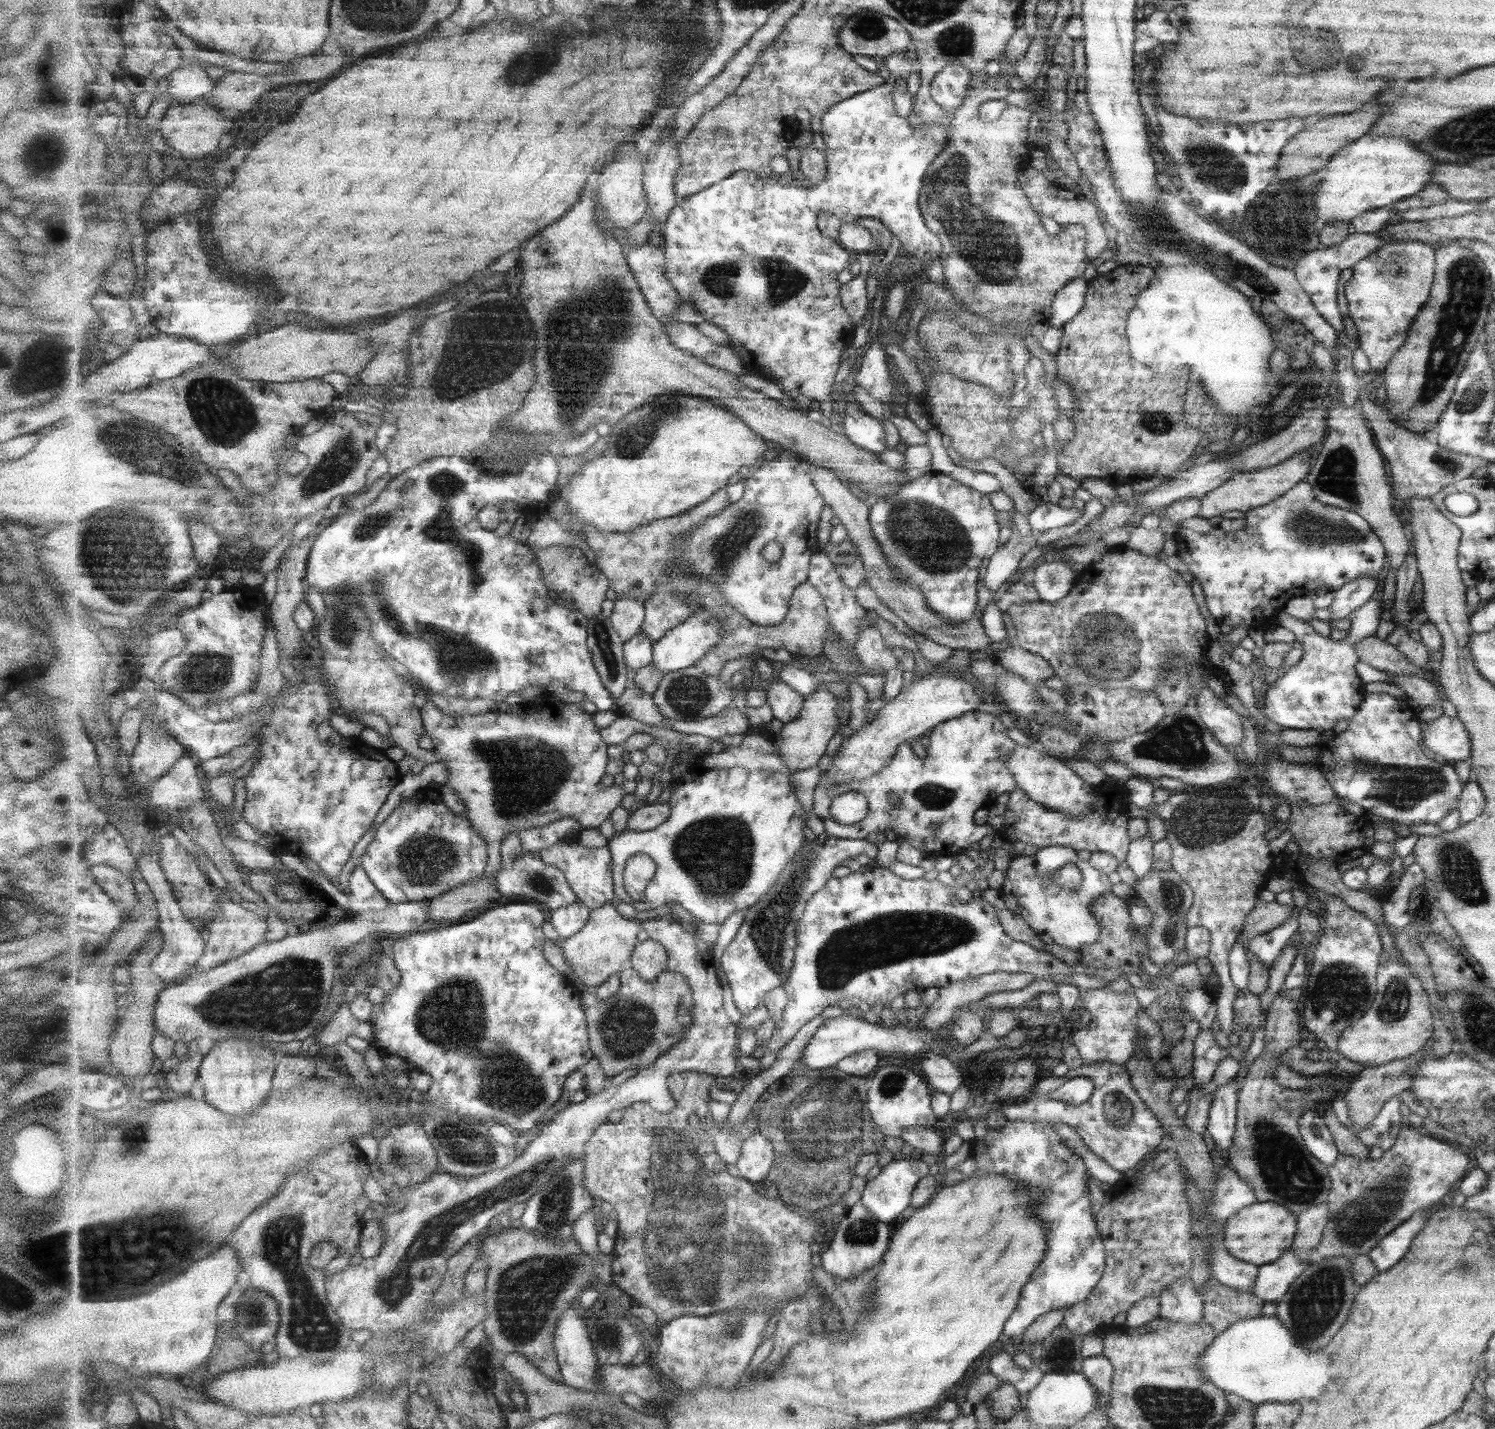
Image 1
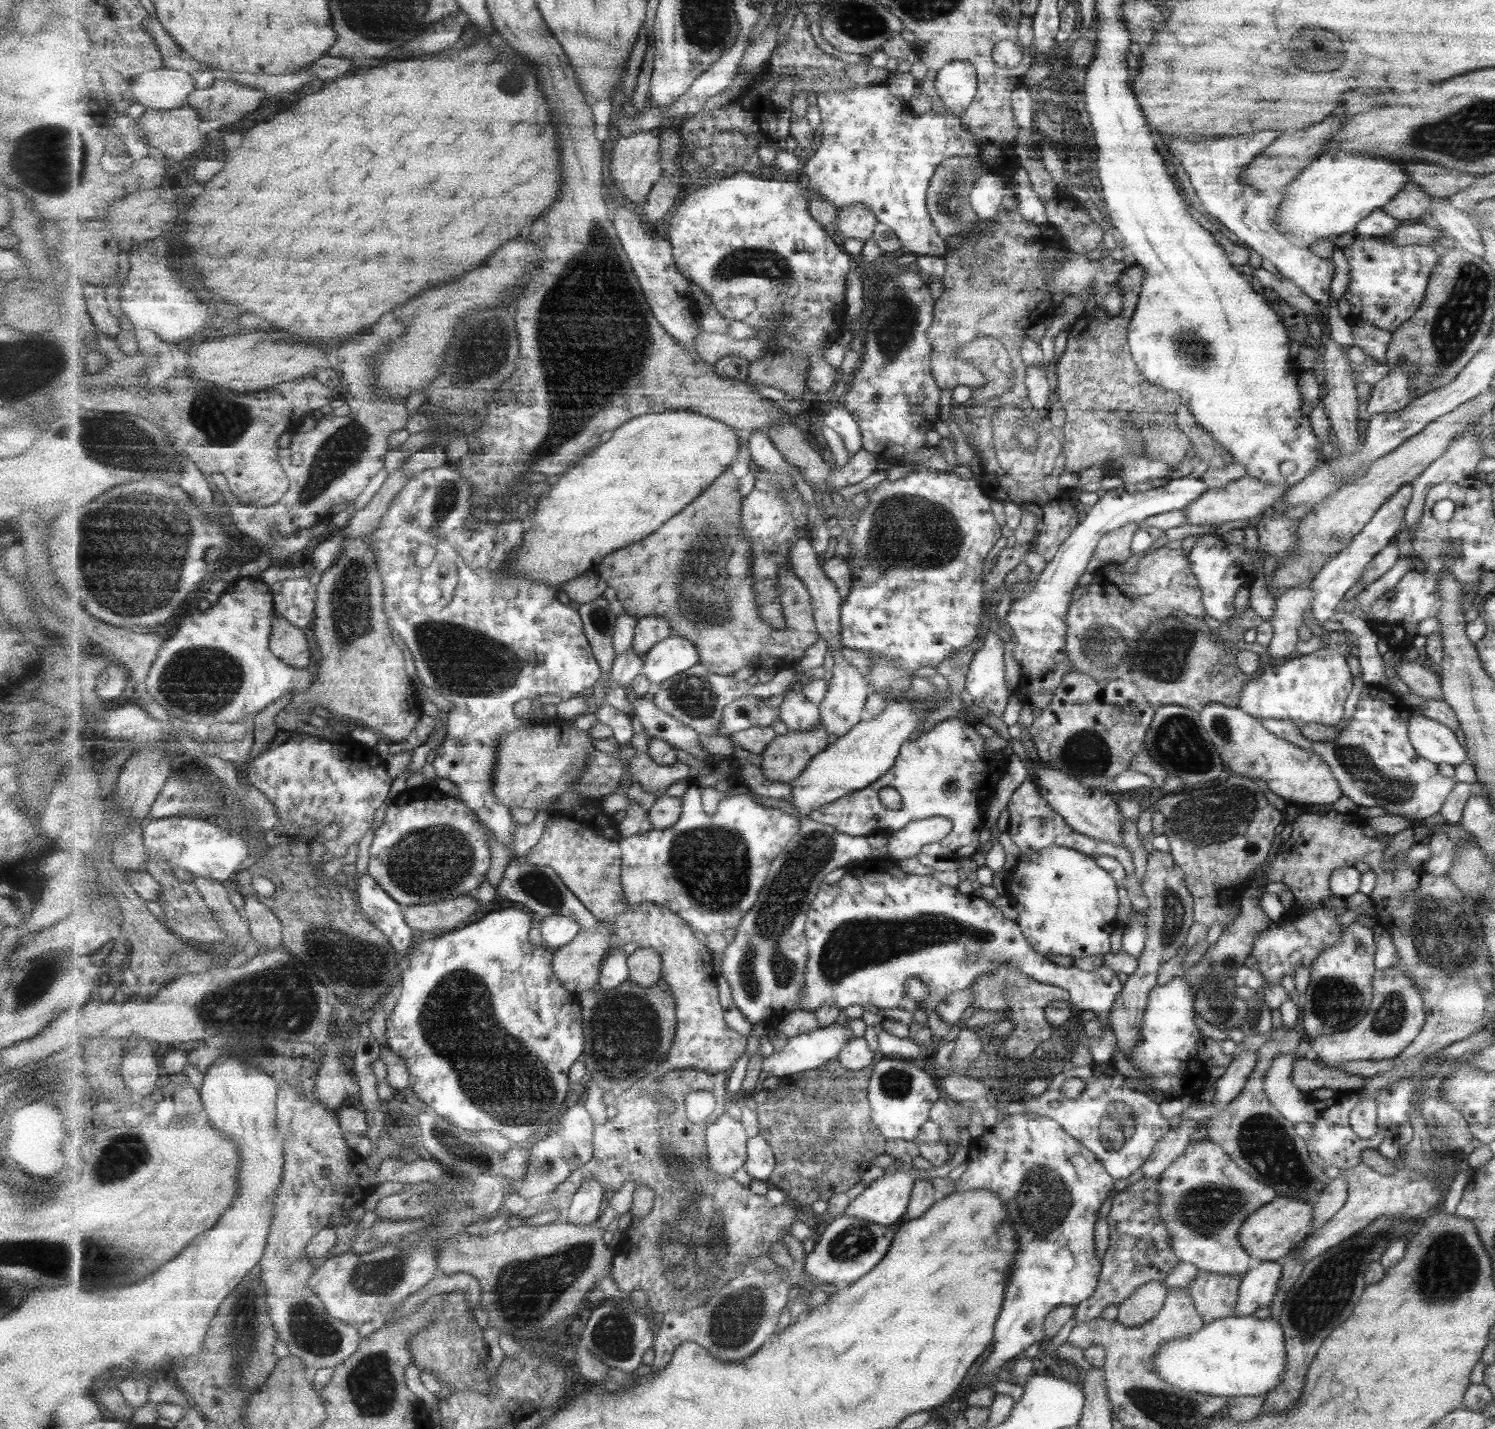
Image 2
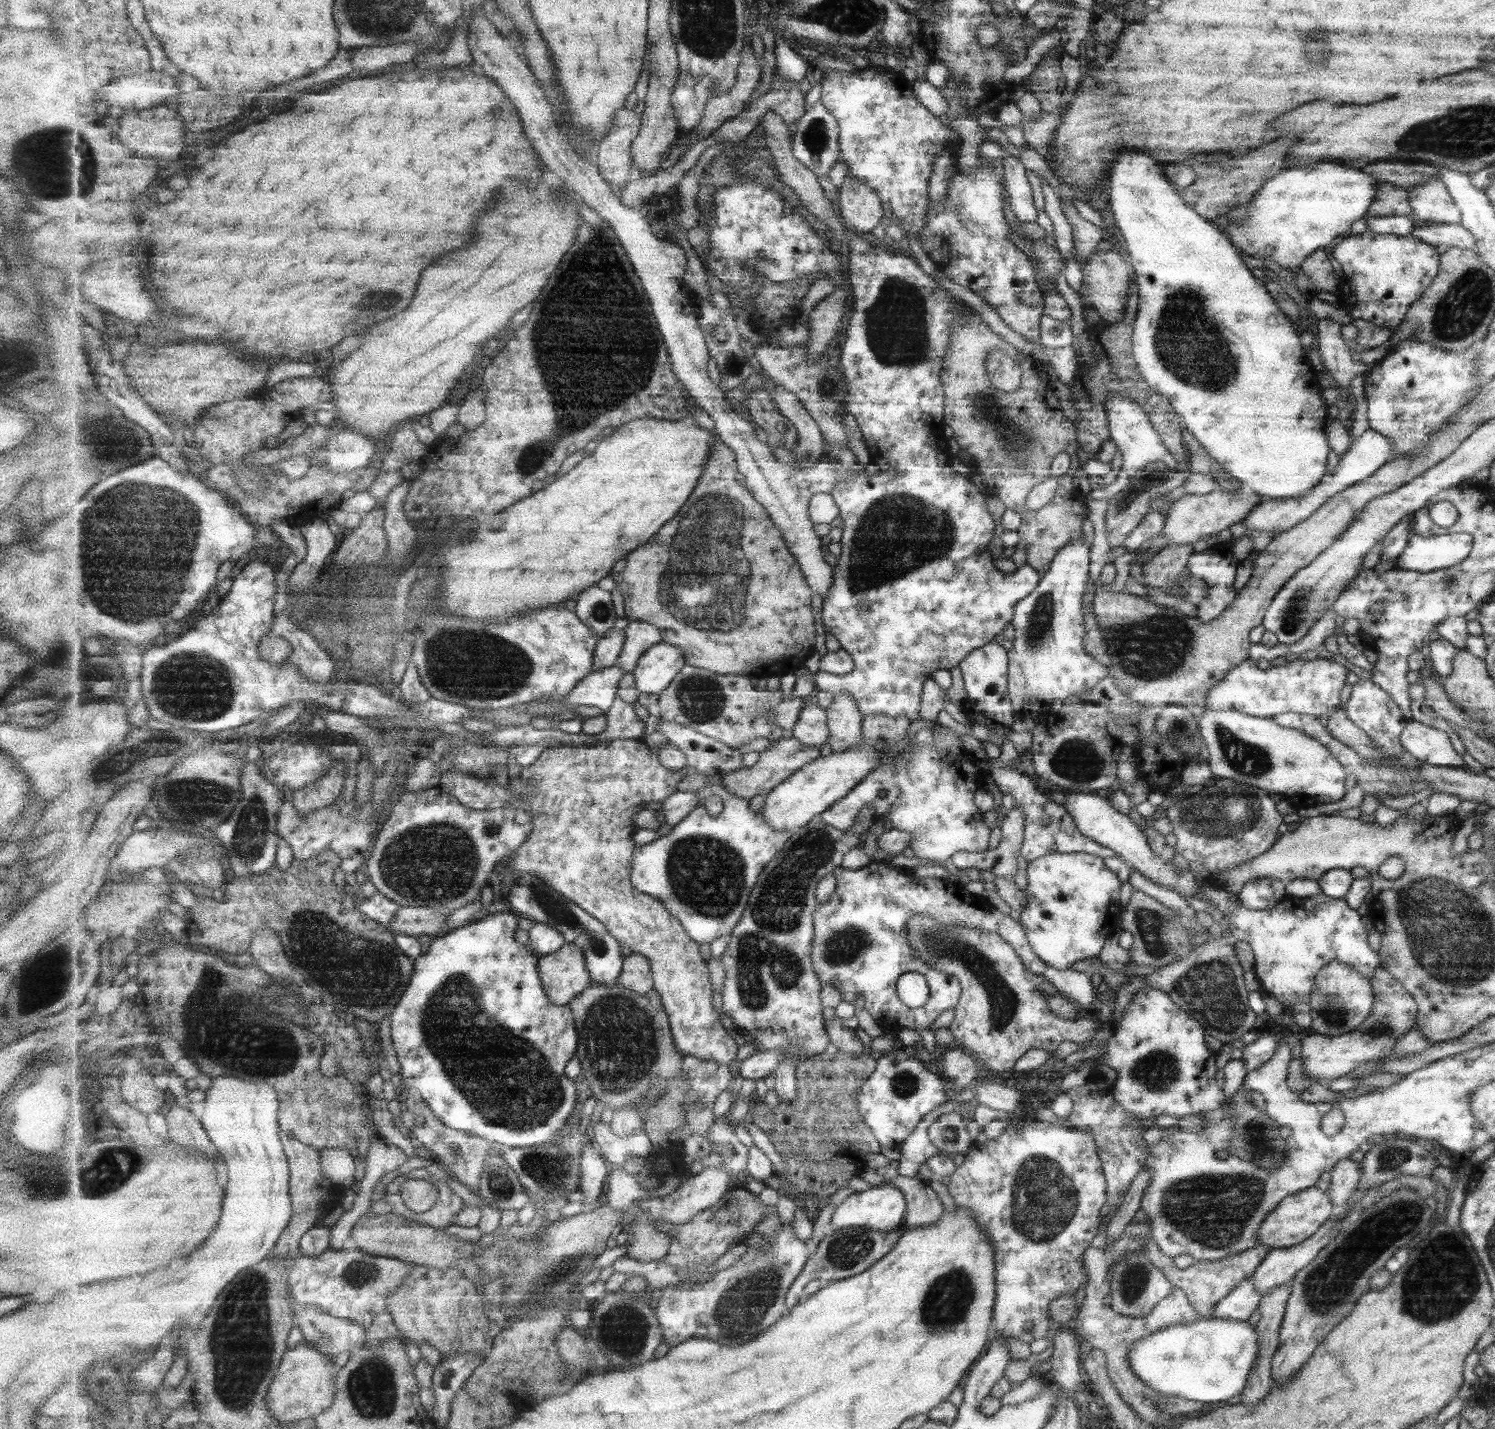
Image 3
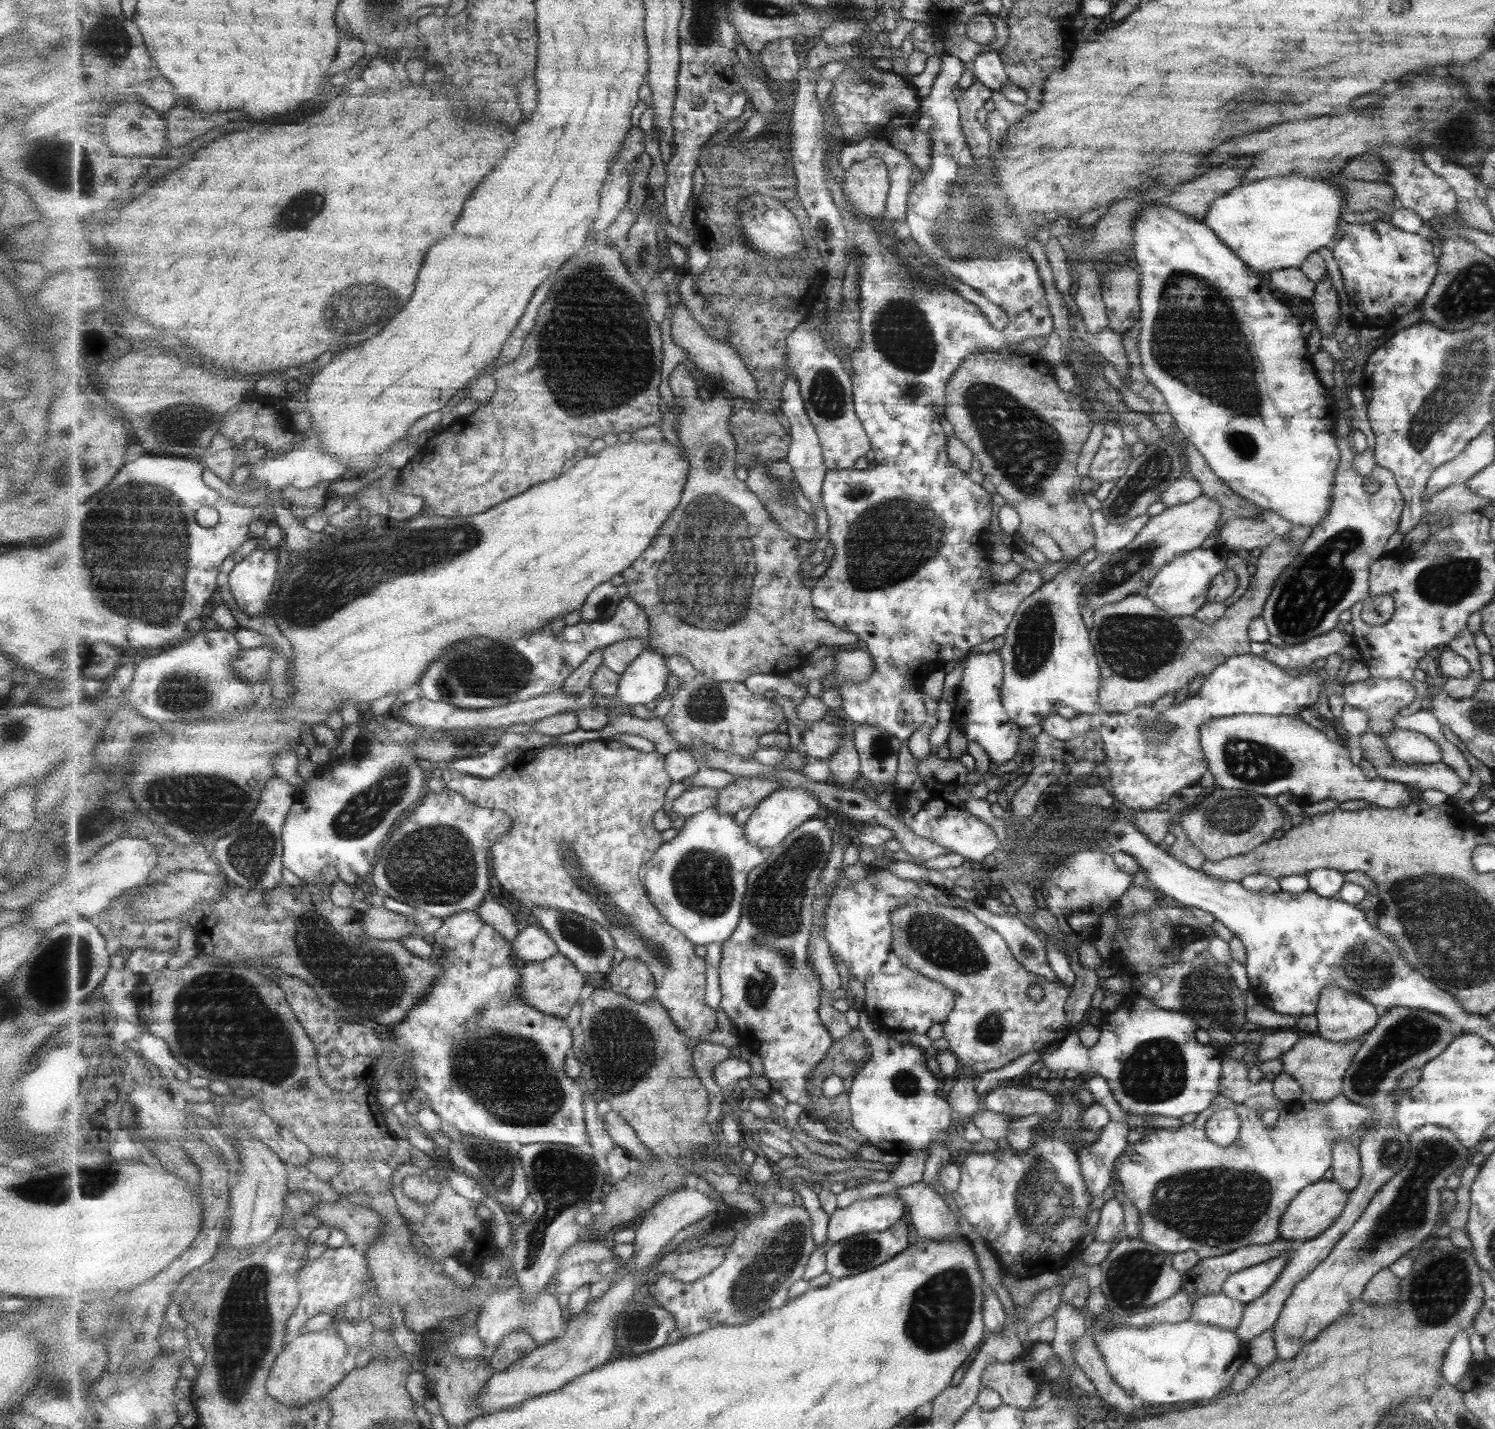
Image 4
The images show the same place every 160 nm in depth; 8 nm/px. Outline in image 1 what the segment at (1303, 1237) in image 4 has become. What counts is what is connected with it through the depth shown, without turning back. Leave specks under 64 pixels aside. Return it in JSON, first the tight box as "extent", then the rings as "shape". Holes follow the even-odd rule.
{"extent":[1223,1201,1295,1267],"shape":[[[1257,1201],[1241,1210],[1237,1210],[1231,1218],[1227,1218],[1223,1226],[1223,1247],[1237,1261],[1242,1261],[1255,1267],[1274,1262],[1290,1249],[1295,1235],[1295,1215],[1289,1213],[1283,1206],[1270,1201]]]}

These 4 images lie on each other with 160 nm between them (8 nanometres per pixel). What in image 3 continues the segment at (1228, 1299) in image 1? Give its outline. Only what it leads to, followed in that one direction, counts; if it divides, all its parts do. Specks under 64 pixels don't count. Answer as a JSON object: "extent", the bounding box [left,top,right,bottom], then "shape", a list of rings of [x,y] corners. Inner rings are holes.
{"extent":[1139,1236,1268,1319],"shape":[[[1144,1236],[1142,1240],[1139,1240],[1139,1246],[1141,1246],[1141,1249],[1139,1249],[1140,1252],[1145,1254],[1145,1257],[1147,1257],[1147,1260],[1149,1260],[1149,1263],[1153,1267],[1163,1273],[1163,1276],[1170,1282],[1170,1285],[1182,1290],[1186,1294],[1186,1299],[1198,1314],[1199,1319],[1211,1319],[1215,1303],[1224,1296],[1227,1296],[1238,1282],[1248,1278],[1261,1261],[1263,1261],[1265,1254],[1268,1252],[1267,1247],[1256,1244],[1253,1248],[1237,1255],[1217,1261],[1193,1262],[1193,1265],[1185,1269],[1179,1269],[1173,1266],[1171,1259],[1159,1252],[1157,1246],[1152,1243],[1149,1236]]]}

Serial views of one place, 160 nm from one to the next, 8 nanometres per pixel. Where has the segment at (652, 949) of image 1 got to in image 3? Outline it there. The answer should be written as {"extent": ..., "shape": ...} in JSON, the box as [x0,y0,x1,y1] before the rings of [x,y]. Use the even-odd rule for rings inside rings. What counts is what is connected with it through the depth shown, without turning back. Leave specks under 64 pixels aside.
{"extent":[616,953,654,995],"shape":[[[639,953],[626,957],[616,985],[624,986],[627,990],[644,995],[654,990],[654,970],[650,958]]]}

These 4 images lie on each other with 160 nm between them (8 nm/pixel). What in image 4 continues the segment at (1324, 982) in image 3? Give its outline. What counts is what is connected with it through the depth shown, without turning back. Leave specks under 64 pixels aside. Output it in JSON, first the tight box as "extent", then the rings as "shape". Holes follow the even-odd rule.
{"extent":[1314,986,1378,1042],"shape":[[[1325,986],[1319,992],[1314,1010],[1316,1032],[1329,1042],[1347,1042],[1357,1037],[1363,1037],[1375,1026],[1378,1014],[1375,1006],[1361,995],[1345,992],[1337,986]]]}

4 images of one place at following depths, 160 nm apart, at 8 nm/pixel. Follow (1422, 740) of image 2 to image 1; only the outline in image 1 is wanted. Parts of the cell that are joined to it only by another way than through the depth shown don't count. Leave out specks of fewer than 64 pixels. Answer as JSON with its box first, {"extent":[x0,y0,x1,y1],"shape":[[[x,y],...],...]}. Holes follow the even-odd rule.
{"extent":[1421,715,1469,764],"shape":[[[1442,715],[1421,731],[1424,746],[1433,754],[1454,764],[1469,756],[1469,736],[1459,718]]]}

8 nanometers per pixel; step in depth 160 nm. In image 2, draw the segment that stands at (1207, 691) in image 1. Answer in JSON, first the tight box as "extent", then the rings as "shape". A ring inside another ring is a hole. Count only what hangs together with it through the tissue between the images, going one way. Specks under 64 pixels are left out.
{"extent":[1198,702,1340,805],"shape":[[[1211,702],[1198,713],[1201,727],[1213,744],[1223,770],[1261,780],[1286,803],[1305,805],[1333,804],[1340,797],[1340,789],[1329,773],[1329,767],[1317,755],[1275,737],[1261,727],[1258,719],[1237,707],[1225,707]]]}

